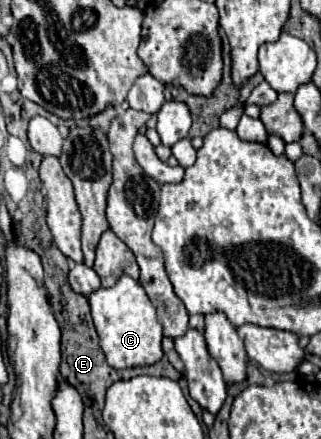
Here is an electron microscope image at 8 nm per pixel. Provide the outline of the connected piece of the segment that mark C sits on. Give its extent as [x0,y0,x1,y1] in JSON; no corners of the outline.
[88,275,162,369]

